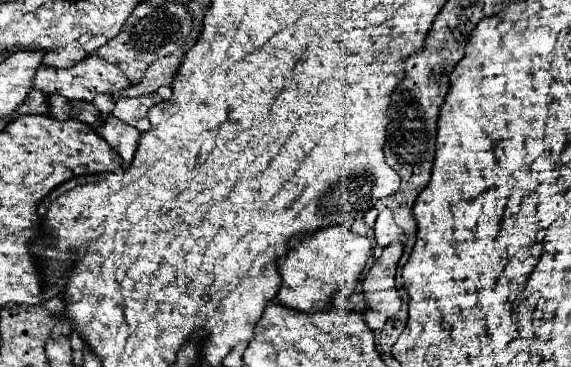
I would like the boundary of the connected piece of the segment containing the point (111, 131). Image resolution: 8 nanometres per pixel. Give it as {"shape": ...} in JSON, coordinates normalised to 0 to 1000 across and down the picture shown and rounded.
{"shape":[[[184,316],[180,322],[180,343],[173,354],[173,365],[194,387],[194,398],[201,398],[201,409],[208,409],[212,431],[215,431],[215,463],[229,447],[233,420],[240,409],[240,387],[243,387],[243,360],[222,338],[212,338],[208,327],[201,327],[198,316]]]}

